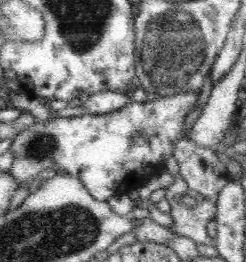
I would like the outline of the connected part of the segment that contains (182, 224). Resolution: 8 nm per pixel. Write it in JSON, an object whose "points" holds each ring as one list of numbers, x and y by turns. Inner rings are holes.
{"points":[[174,191,167,195,167,200,171,207,169,214,174,222,170,230,184,238,191,238,196,243,212,245,215,239,207,233,207,224,216,218,216,203,204,199,196,202,193,207,187,206,177,201]]}

